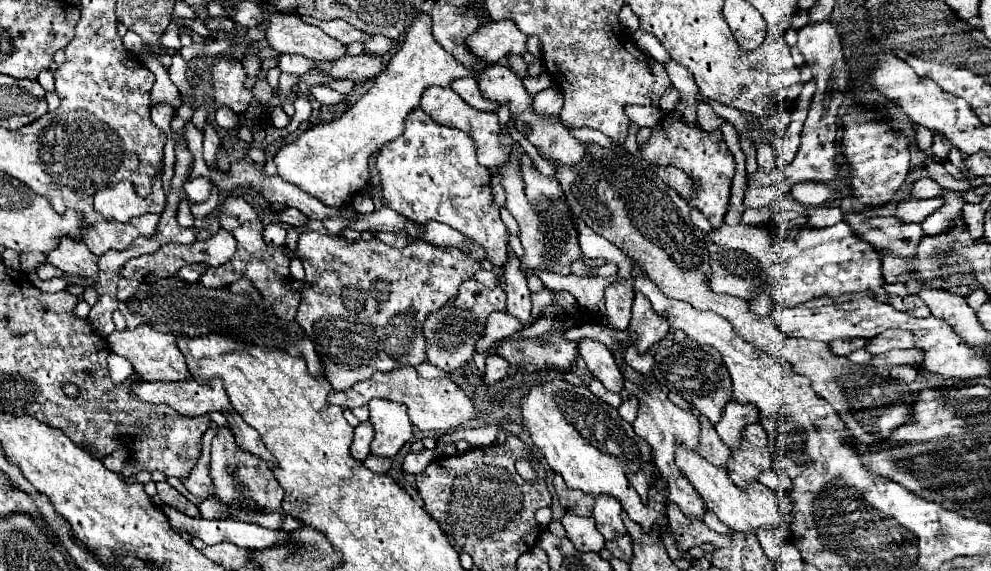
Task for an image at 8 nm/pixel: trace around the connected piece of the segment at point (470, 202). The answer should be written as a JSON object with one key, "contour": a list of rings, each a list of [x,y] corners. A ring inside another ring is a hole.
{"contour":[[[415,108],[407,116],[405,132],[381,148],[377,174],[383,198],[391,210],[419,224],[427,220],[443,222],[487,248],[491,264],[505,264],[507,226],[493,202],[491,172],[477,162],[473,140],[469,140],[465,132],[433,124],[421,108]]]}

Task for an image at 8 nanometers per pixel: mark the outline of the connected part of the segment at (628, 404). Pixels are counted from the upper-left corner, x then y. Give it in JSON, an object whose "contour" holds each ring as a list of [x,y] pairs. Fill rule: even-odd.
{"contour":[[[631,396],[629,400],[625,400],[621,406],[619,406],[619,414],[623,420],[627,420],[629,424],[637,418],[637,412],[639,412],[639,398],[637,396]]]}

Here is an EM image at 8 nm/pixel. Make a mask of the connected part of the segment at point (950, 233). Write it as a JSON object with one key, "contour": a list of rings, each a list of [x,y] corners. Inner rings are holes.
{"contour":[[[943,188],[943,194],[939,196],[943,200],[943,206],[937,208],[933,214],[929,214],[923,222],[921,228],[925,236],[947,236],[951,240],[957,240],[965,232],[965,220],[961,218],[965,200],[963,200],[961,190],[947,190]]]}

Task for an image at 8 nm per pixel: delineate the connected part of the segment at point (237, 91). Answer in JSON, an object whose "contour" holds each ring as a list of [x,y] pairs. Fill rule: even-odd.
{"contour":[[[217,58],[217,62],[211,68],[211,76],[213,76],[211,96],[215,100],[215,108],[225,104],[237,114],[241,114],[249,106],[249,100],[253,98],[251,90],[247,90],[243,84],[243,78],[247,78],[243,64],[235,58]]]}

